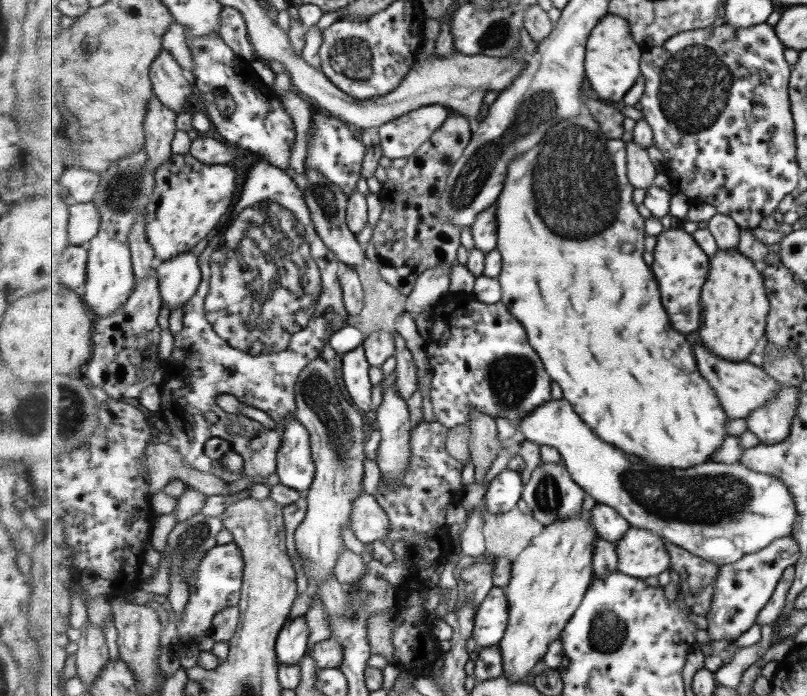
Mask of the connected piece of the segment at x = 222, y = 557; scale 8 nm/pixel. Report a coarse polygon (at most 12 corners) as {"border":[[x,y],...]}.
{"border":[[215,546],[188,578],[179,638],[213,632],[213,616],[242,597],[245,561]]}

